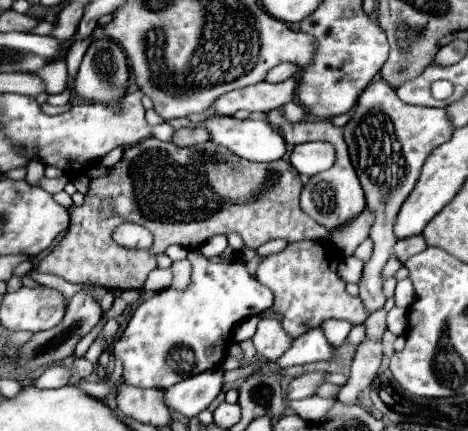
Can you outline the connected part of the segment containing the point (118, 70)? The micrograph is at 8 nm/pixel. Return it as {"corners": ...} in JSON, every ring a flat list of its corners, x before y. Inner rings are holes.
{"corners":[[101,38,101,40,95,40,83,56,81,68,75,76,75,92,79,98,115,106,117,100,121,100,127,92,127,78,129,78,129,68,127,68,125,52,119,48,117,42,109,38]]}

